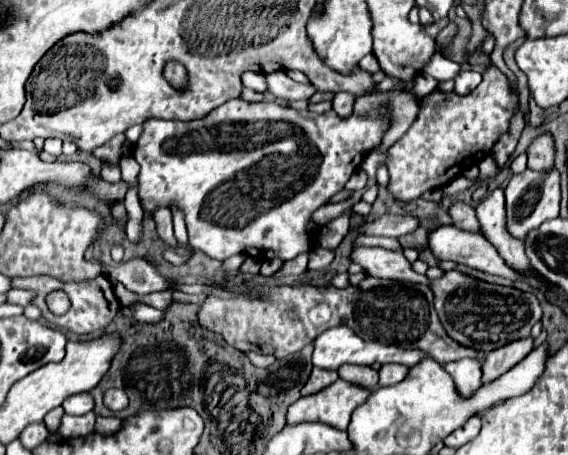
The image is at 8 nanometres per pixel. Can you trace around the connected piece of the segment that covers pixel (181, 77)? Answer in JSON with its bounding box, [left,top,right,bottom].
[163,61,187,90]

